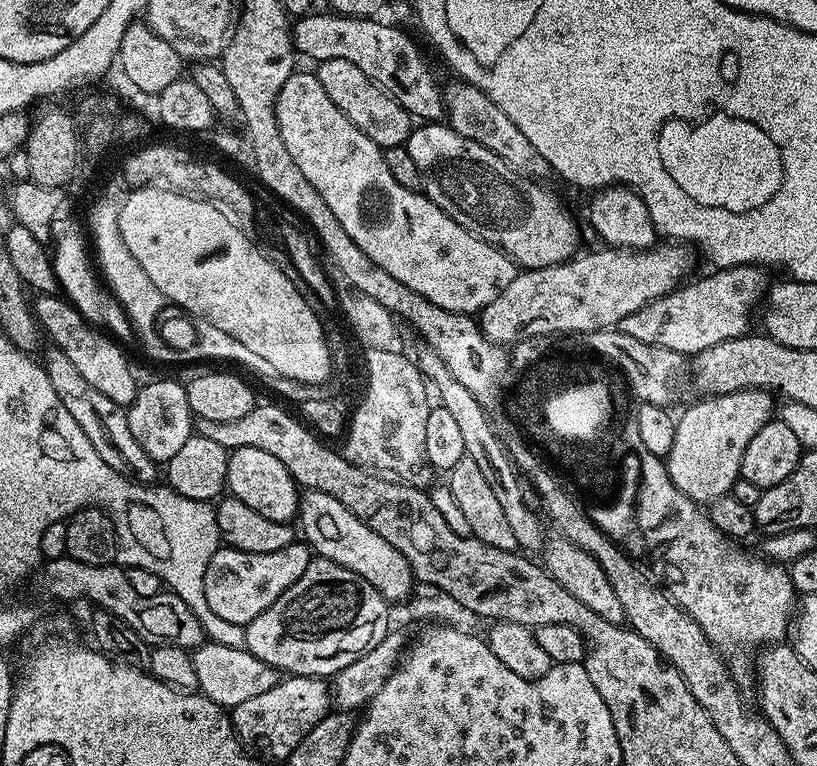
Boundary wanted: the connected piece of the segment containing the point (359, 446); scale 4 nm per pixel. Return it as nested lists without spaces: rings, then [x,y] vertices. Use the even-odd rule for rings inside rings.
[[[367,350],[363,367],[366,369],[368,393],[351,413],[343,437],[342,454],[354,466],[387,474],[401,484],[409,484],[411,488],[427,489],[433,483],[434,475],[433,466],[426,458],[429,389],[417,361],[407,360],[406,357],[404,352]]]

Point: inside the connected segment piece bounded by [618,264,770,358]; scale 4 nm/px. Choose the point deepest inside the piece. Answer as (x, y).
(718, 307)

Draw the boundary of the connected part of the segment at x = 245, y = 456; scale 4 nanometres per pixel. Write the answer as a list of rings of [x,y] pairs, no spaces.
[[[254,446],[231,449],[226,488],[235,499],[246,502],[250,510],[262,514],[262,518],[270,518],[279,524],[287,524],[297,519],[301,493],[296,480],[290,470],[286,470],[286,466],[282,466],[282,462],[274,458],[274,454],[266,454],[266,450],[254,450]]]

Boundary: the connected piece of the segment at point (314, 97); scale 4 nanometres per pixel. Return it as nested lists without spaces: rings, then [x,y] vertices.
[[[293,71],[292,76],[286,78],[286,86],[282,86],[276,99],[278,130],[282,130],[282,142],[286,142],[290,158],[294,158],[298,170],[306,174],[310,186],[322,194],[334,218],[342,222],[342,230],[358,242],[358,250],[362,250],[370,262],[378,262],[390,278],[398,278],[402,286],[410,286],[414,294],[422,294],[422,298],[434,302],[434,306],[442,306],[442,310],[476,314],[494,302],[494,298],[514,282],[518,265],[490,242],[479,240],[458,226],[458,222],[434,206],[423,191],[399,184],[394,174],[390,174],[390,166],[386,166],[384,149],[370,142],[370,138],[366,138],[366,134],[362,134],[362,130],[358,130],[358,126],[334,106],[334,102],[330,102],[330,94],[322,90],[322,82],[318,82],[315,71],[300,71]]]

